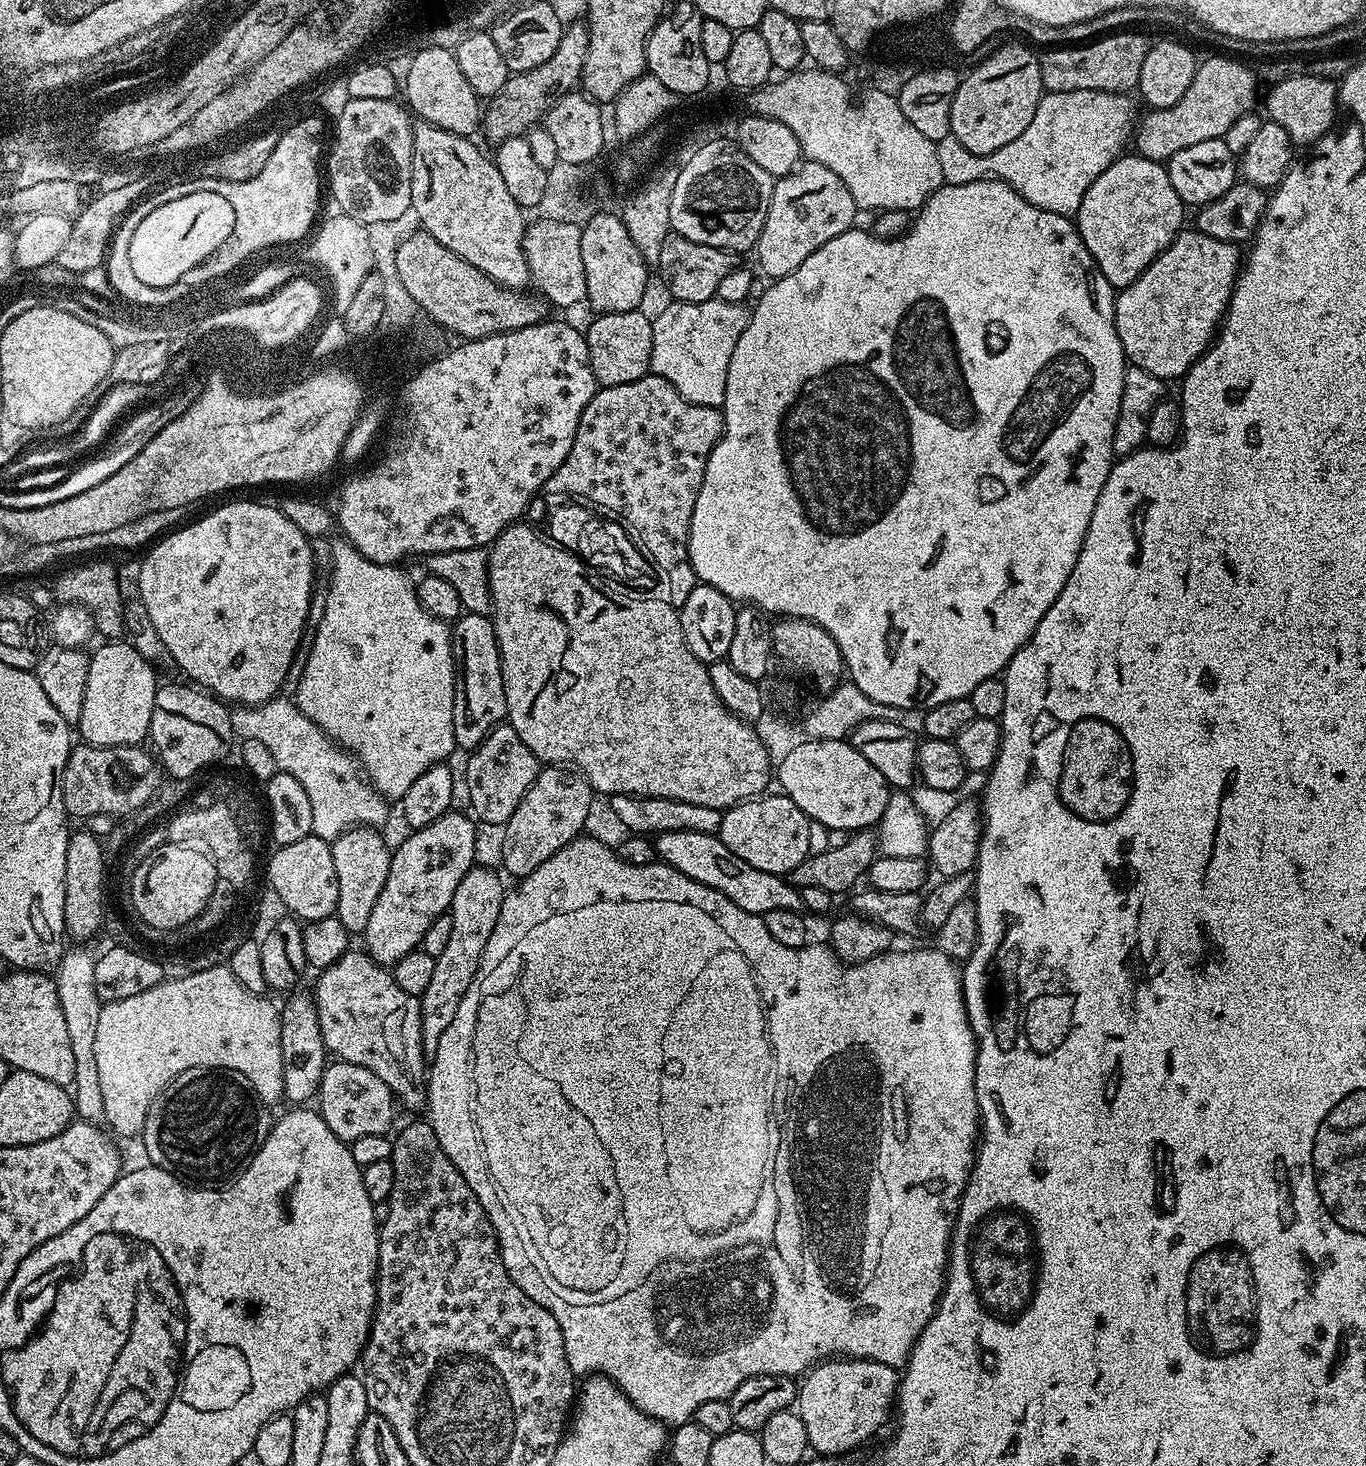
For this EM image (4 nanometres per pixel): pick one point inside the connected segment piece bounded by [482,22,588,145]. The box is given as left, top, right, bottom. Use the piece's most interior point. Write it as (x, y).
(521, 105)

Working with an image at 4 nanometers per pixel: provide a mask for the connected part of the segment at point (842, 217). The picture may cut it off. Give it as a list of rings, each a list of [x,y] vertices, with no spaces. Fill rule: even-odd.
[[[808,160],[779,177],[772,185],[772,197],[762,226],[762,234],[756,239],[754,255],[760,263],[759,271],[765,276],[779,278],[798,270],[814,250],[826,246],[830,238],[849,231],[856,220],[858,209],[846,182],[826,170],[818,162]]]

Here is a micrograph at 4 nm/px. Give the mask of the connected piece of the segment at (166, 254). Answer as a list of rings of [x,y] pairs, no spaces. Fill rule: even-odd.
[[[191,192],[186,197],[177,198],[174,201],[167,202],[159,206],[158,209],[151,211],[139,223],[134,232],[134,238],[130,241],[130,261],[132,270],[139,281],[152,287],[166,287],[171,283],[178,283],[184,274],[194,270],[203,260],[210,259],[230,238],[230,230],[234,230],[234,206],[222,198],[222,194],[213,192]]]

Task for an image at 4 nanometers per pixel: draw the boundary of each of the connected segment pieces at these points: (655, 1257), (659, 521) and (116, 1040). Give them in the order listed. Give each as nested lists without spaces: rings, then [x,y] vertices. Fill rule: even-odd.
[[[581,834],[566,846],[562,846],[558,854],[546,858],[546,862],[538,866],[538,870],[523,877],[517,883],[520,885],[505,895],[502,910],[498,910],[498,922],[494,922],[494,930],[490,930],[490,942],[486,942],[486,950],[482,950],[480,971],[474,974],[470,990],[462,994],[462,1002],[458,1002],[458,1011],[454,1013],[450,1026],[446,1026],[442,1038],[438,1038],[438,1050],[430,1054],[428,1064],[426,1119],[434,1130],[438,1146],[442,1146],[446,1158],[454,1162],[458,1174],[466,1178],[466,1186],[474,1190],[474,1198],[482,1202],[482,1210],[486,1210],[494,1226],[506,1274],[514,1278],[514,1286],[518,1286],[522,1294],[534,1298],[534,1302],[538,1302],[554,1314],[562,1330],[566,1362],[570,1362],[573,1376],[608,1376],[615,1384],[619,1384],[620,1389],[630,1398],[630,1402],[638,1406],[638,1410],[642,1410],[654,1420],[659,1420],[665,1426],[689,1423],[695,1417],[698,1406],[702,1406],[702,1402],[727,1400],[734,1394],[734,1390],[738,1390],[738,1386],[742,1386],[742,1382],[751,1376],[778,1374],[796,1378],[807,1372],[813,1364],[819,1364],[829,1358],[873,1360],[886,1362],[886,1366],[897,1370],[903,1369],[908,1363],[908,1355],[916,1345],[917,1338],[931,1322],[936,1305],[940,1303],[944,1277],[948,1271],[948,1244],[952,1241],[952,1227],[956,1224],[960,1199],[972,1173],[972,1165],[976,1163],[978,1133],[981,1131],[980,1107],[976,1101],[976,1035],[973,1034],[968,1021],[968,1011],[964,1005],[964,982],[957,961],[951,960],[939,948],[929,946],[912,948],[909,952],[889,950],[861,964],[846,966],[827,943],[809,942],[804,948],[787,948],[782,946],[782,942],[774,942],[770,930],[766,930],[763,916],[755,916],[742,910],[742,906],[734,906],[734,902],[730,902],[726,894],[718,894],[718,890],[702,886],[702,882],[694,882],[694,878],[686,878],[682,870],[674,870],[674,866],[663,862],[630,866],[622,862],[622,858],[616,855],[611,847],[607,848],[602,841],[588,835]],[[815,1092],[816,1144],[788,1144],[792,1112],[802,1111],[804,1104],[811,1102]],[[524,1248],[532,1252],[534,1263],[544,1263],[549,1278],[558,1287],[565,1288],[564,1296],[559,1296],[544,1281],[543,1274],[532,1265],[532,1260],[524,1253]]]
[[[649,374],[622,386],[600,388],[590,398],[586,410],[582,410],[578,434],[574,434],[574,446],[570,446],[566,462],[554,470],[543,488],[564,492],[564,496],[576,496],[576,500],[588,500],[588,504],[600,504],[608,516],[620,516],[620,520],[632,528],[632,536],[640,540],[640,548],[656,560],[660,580],[668,584],[672,607],[679,610],[698,582],[688,557],[690,522],[698,490],[702,490],[708,455],[723,434],[724,414],[721,409],[686,402],[686,398],[682,398],[682,394],[678,394],[678,390],[661,376]]]
[[[216,962],[212,965],[214,965],[213,968],[200,968],[197,972],[188,972],[185,976],[174,977],[173,980],[165,978],[160,983],[154,983],[150,989],[142,990],[140,994],[133,994],[128,998],[122,998],[120,1001],[110,1001],[101,1007],[98,1014],[98,1031],[96,1031],[94,1059],[98,1061],[98,1079],[102,1085],[102,1103],[106,1106],[104,1120],[107,1127],[117,1137],[139,1137],[144,1131],[144,1123],[148,1117],[150,1106],[159,1098],[162,1090],[171,1080],[178,1078],[178,1074],[182,1074],[191,1068],[225,1068],[226,1070],[234,1070],[238,1074],[242,1074],[246,1078],[246,1082],[250,1082],[250,1086],[256,1091],[258,1098],[264,1104],[275,1106],[276,1103],[281,1103],[284,1100],[280,1008],[277,1005],[272,1005],[267,1000],[267,995],[246,990],[246,986],[242,986],[242,982],[238,982],[238,978],[234,978],[234,974],[228,969],[227,963]]]

